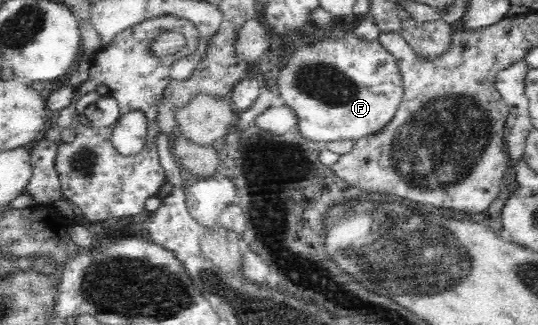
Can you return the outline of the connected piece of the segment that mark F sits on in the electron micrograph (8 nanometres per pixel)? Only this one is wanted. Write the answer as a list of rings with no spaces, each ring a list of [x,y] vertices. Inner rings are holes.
[[[341,33],[341,38],[321,37],[313,46],[301,45],[280,70],[279,92],[285,106],[297,115],[298,134],[313,142],[359,140],[379,132],[399,108],[404,95],[399,59],[378,39]]]

